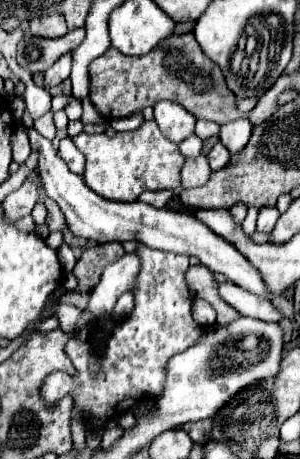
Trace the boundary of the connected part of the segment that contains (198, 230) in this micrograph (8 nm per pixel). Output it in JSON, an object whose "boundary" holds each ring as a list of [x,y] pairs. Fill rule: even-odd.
{"boundary":[[[28,128],[28,138],[30,138],[32,152],[38,154],[36,170],[40,176],[40,184],[42,184],[46,196],[52,198],[60,206],[60,210],[66,218],[66,224],[74,236],[86,238],[86,240],[92,240],[98,244],[136,240],[136,242],[146,244],[148,248],[196,256],[206,268],[210,268],[212,272],[226,274],[226,278],[230,282],[238,284],[240,288],[246,288],[260,296],[268,296],[258,270],[232,244],[228,244],[224,238],[216,236],[208,226],[200,224],[200,220],[196,220],[196,216],[186,214],[186,212],[172,212],[166,208],[154,208],[140,200],[114,202],[114,200],[102,198],[84,184],[82,176],[72,174],[68,170],[64,160],[60,160],[58,152],[52,148],[50,140],[40,136],[34,128]]]}

